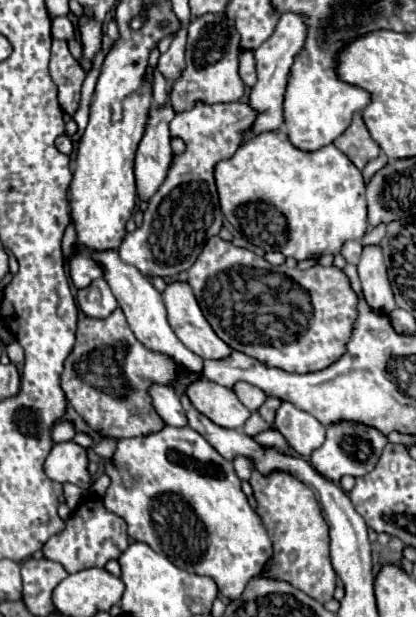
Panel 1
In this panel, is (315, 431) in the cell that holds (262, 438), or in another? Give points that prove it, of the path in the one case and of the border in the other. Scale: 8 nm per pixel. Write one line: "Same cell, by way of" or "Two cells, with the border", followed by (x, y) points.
Two cells, with the border (272, 427), (277, 428), (277, 430), (285, 437), (288, 448)

